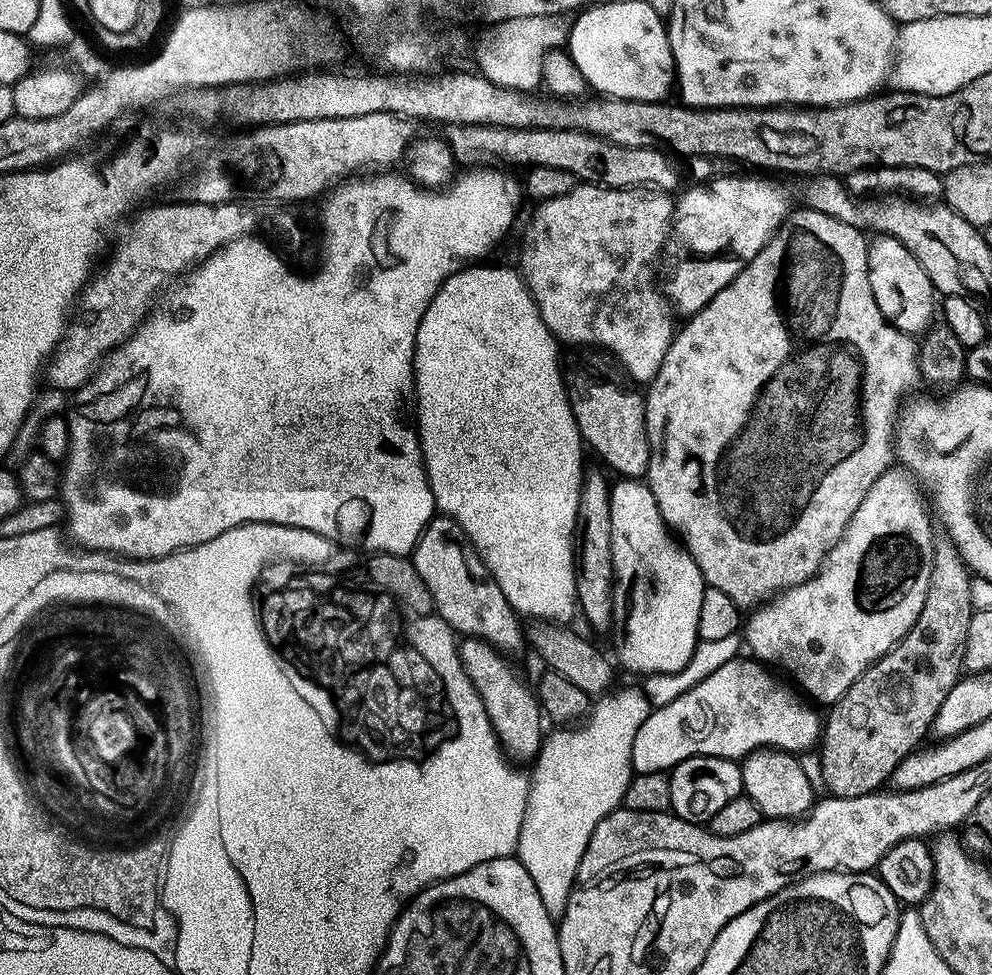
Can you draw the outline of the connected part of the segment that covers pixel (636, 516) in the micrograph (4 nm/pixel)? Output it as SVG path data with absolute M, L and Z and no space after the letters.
M624 478L612 484L610 498L610 526L616 585L612 591L612 623L619 626L624 620L624 636L616 640L615 663L632 672L655 674L677 672L690 662L698 643L698 609L706 587L704 575L683 543L670 531L654 502L654 494L647 483L636 478Z

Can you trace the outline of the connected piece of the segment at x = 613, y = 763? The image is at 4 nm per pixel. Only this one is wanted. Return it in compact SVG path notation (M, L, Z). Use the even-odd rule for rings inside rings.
M626 688L600 696L590 708L583 721L575 726L560 726L543 737L540 750L531 765L530 783L528 785L528 801L522 818L522 830L518 834L516 859L526 866L526 874L534 878L534 886L538 886L538 898L542 898L542 906L553 918L563 916L566 902L570 898L570 890L576 883L576 871L582 862L582 854L586 854L586 846L590 842L590 834L594 834L594 826L598 826L602 815L600 809L600 776L620 776L626 772L626 758L631 757L634 750L634 734L646 722L651 704L647 695L640 689Z

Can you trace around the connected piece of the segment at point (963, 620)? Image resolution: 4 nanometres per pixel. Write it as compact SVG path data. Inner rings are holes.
M938 524L933 527L932 531L932 566L930 572L930 582L927 583L927 594L926 600L923 603L922 610L919 612L918 618L915 620L914 626L905 634L903 639L899 641L884 656L881 656L875 663L869 665L864 669L862 675L856 679L850 687L843 692L843 694L833 703L827 712L828 716L825 715L821 739L820 739L820 774L822 776L822 782L827 789L826 792L831 796L854 798L862 797L868 793L879 791L890 779L893 774L893 770L911 753L915 751L922 743L922 738L931 731L932 722L938 714L938 707L944 702L948 692L955 686L957 681L960 679L962 674L963 660L964 660L964 644L965 639L968 636L970 618L973 614L973 606L970 602L970 580L972 574L961 558L961 554L957 549L957 544L950 538L948 528L944 525Z

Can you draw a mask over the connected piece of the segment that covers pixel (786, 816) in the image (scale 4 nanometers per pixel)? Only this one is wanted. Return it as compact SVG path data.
M771 746L749 752L740 764L743 795L758 806L761 817L769 820L795 820L803 817L814 803L812 780L793 753Z

